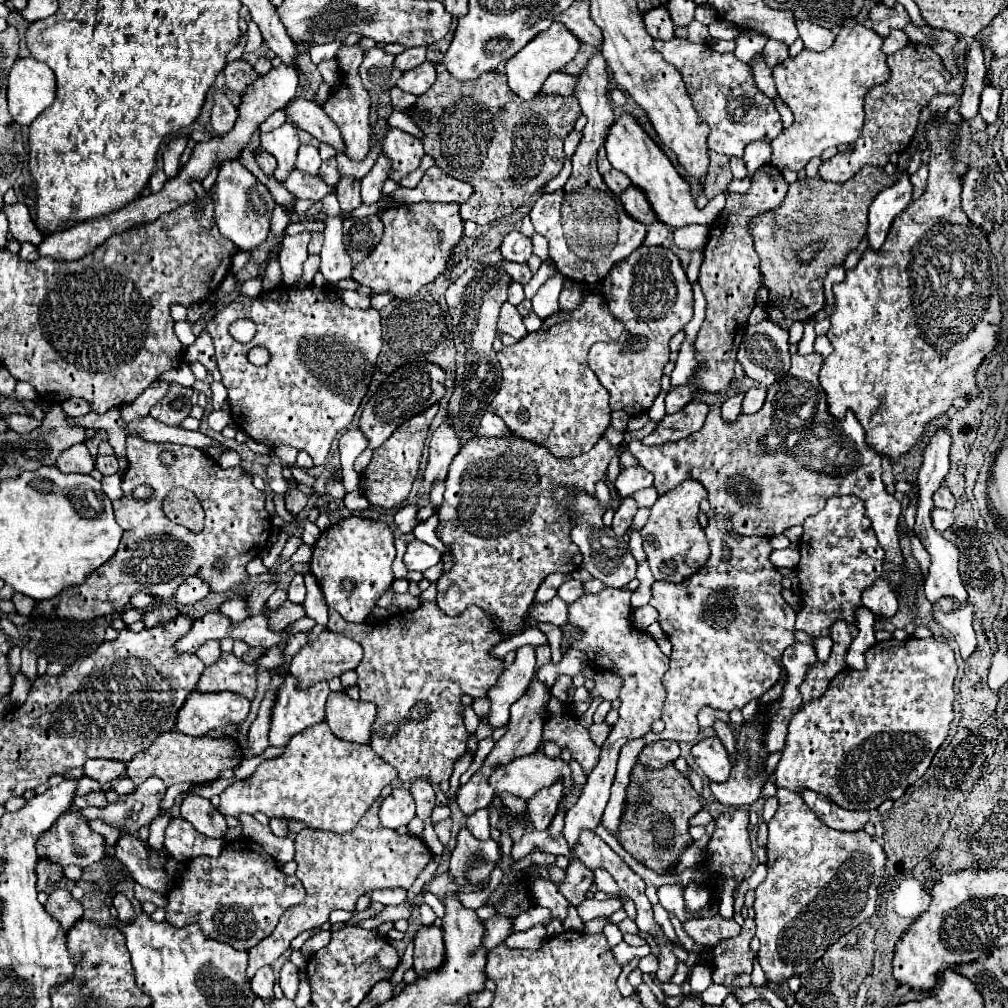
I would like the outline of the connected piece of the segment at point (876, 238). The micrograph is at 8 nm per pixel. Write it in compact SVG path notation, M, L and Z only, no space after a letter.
M904 174L904 178L896 182L896 186L890 186L888 190L882 190L876 196L868 212L868 230L866 230L868 246L872 250L882 248L894 218L900 216L910 202L912 202L912 184L908 174Z

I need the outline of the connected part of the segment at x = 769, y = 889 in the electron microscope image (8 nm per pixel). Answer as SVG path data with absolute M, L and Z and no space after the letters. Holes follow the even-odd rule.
M780 788L778 794L778 810L774 818L768 822L768 876L756 888L756 938L760 940L758 962L768 978L776 986L784 984L792 976L804 974L830 944L840 940L852 928L862 924L874 914L878 884L882 882L886 854L882 846L872 840L866 832L860 834L844 834L828 828L800 798L800 794L792 790ZM816 926L834 926L834 930L814 930Z

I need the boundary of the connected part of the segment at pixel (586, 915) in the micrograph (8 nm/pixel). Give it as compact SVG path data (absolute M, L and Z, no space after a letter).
M586 898L586 902L582 902L576 910L582 922L590 922L594 918L610 918L610 914L618 908L620 908L620 902L594 902Z

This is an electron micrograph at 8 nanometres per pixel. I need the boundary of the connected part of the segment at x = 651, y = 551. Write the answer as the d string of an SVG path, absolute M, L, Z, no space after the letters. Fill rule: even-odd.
M684 480L672 494L662 494L658 502L652 506L652 514L642 528L644 552L648 556L648 564L656 580L664 582L684 582L692 574L696 574L710 558L710 546L702 526L698 524L698 506L700 500L706 498L704 486L696 480ZM652 536L658 544L652 544Z

